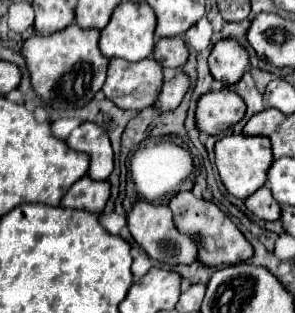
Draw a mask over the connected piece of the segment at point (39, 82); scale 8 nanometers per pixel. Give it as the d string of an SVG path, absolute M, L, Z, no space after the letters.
M76 24L50 36L32 36L22 44L22 58L30 72L32 90L54 110L74 110L86 106L102 88L108 70L108 58L98 50L100 30L82 30Z

